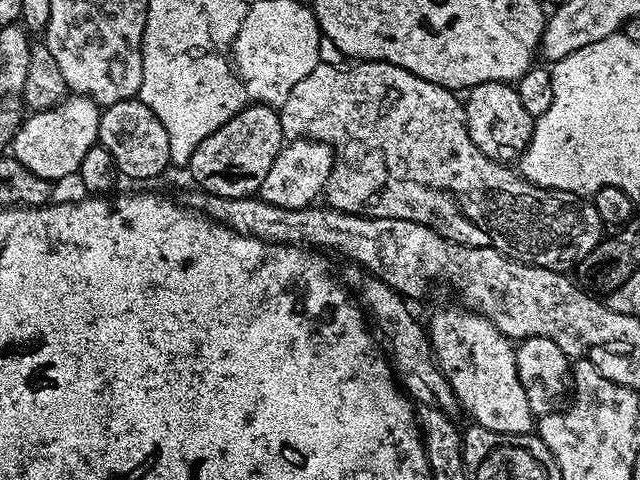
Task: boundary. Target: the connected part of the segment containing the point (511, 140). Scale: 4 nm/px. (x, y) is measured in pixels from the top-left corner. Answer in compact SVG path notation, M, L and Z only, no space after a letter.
M490 81L474 85L466 90L463 107L467 116L469 139L486 157L494 161L511 163L524 153L533 139L535 118L525 111L521 103L521 95L514 84L505 81Z

